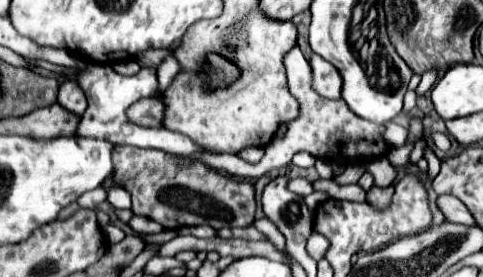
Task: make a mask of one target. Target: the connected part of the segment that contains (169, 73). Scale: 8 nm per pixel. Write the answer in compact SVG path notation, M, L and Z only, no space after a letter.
M170 57L170 61L166 61L166 63L162 63L162 65L158 67L160 93L164 93L164 91L168 89L168 85L170 85L172 79L178 75L178 71L180 71L180 65L178 65L178 61L176 61L174 57Z

